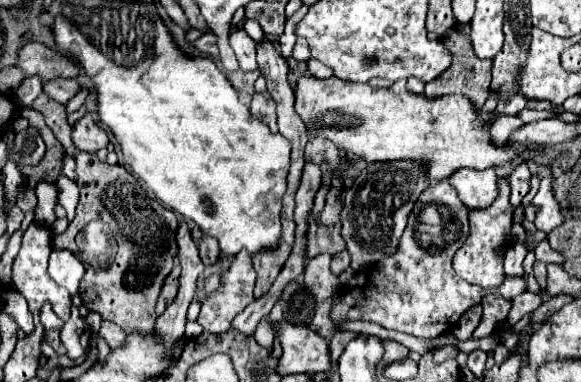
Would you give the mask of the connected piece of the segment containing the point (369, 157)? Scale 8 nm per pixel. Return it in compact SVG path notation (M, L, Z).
M303 76L297 82L295 88L295 110L305 122L307 132L317 132L325 138L329 138L339 150L353 152L353 156L363 158L365 162L393 162L393 160L411 160L417 164L425 164L425 170L429 172L429 180L445 180L459 168L475 168L475 170L487 170L503 166L505 162L517 158L523 152L539 152L543 154L543 144L521 144L521 142L505 142L495 144L491 134L485 128L485 124L495 122L495 112L491 112L489 118L481 118L481 112L473 108L471 100L461 94L449 94L435 100L429 100L425 94L415 94L407 90L407 82L399 80L393 84L393 88L371 88L369 84L355 84L345 82L339 78L311 78Z

